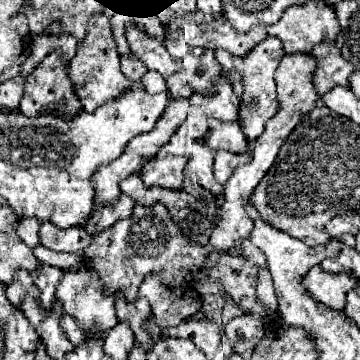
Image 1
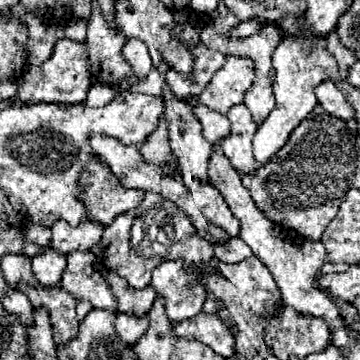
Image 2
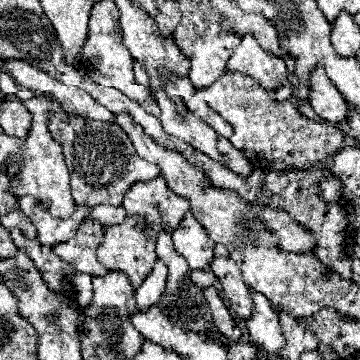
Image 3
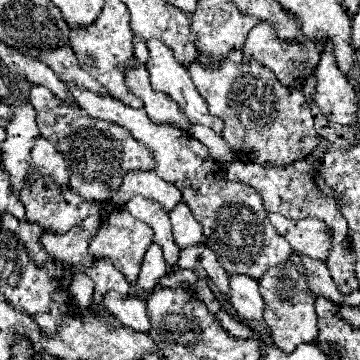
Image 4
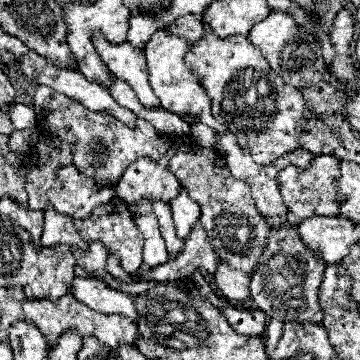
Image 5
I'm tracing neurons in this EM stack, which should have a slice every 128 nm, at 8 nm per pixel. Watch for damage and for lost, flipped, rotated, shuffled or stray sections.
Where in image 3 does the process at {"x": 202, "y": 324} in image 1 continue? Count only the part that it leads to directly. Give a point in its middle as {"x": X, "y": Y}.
{"x": 224, "y": 323}

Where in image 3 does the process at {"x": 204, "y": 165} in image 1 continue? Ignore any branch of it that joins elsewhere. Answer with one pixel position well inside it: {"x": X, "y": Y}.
{"x": 141, "y": 34}

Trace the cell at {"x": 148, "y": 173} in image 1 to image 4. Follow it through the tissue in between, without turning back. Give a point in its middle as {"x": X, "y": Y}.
{"x": 289, "y": 60}

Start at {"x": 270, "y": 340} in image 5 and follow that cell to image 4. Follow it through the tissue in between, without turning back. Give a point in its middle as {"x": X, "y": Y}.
{"x": 308, "y": 359}

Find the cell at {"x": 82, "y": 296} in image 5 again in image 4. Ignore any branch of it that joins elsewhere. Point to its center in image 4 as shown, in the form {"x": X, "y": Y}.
{"x": 132, "y": 312}

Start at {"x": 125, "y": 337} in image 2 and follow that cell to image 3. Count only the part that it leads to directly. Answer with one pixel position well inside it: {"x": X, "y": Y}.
{"x": 149, "y": 295}

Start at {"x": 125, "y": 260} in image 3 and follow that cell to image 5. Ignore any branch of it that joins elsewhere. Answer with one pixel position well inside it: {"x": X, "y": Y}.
{"x": 114, "y": 224}

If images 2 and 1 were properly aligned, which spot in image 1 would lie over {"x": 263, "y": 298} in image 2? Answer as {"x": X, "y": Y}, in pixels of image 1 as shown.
{"x": 266, "y": 299}

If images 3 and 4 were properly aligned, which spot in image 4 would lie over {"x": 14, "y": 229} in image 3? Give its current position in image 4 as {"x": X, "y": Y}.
{"x": 7, "y": 228}

